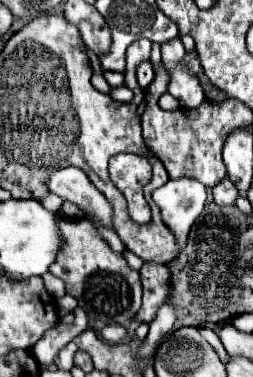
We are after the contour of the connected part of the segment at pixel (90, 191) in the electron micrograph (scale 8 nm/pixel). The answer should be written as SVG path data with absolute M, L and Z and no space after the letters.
M75 166L61 168L45 178L49 192L57 194L63 200L77 204L81 210L95 214L105 226L111 226L111 204L103 194L89 182L87 174Z

